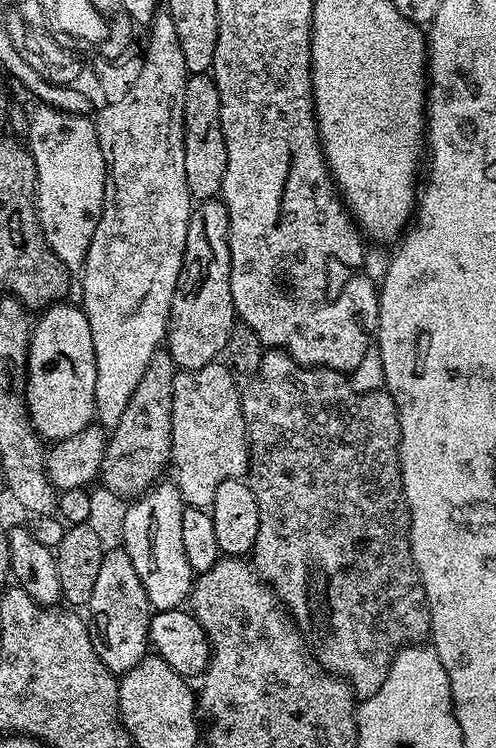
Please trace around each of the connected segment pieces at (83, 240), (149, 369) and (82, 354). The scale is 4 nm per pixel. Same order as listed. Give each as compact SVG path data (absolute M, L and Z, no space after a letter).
M40 104L33 112L31 109L26 143L36 167L36 213L42 234L50 250L54 250L54 254L58 254L61 262L68 267L69 273L83 273L86 254L90 250L90 238L94 238L94 230L98 230L98 218L102 218L104 191L108 181L102 146L98 146L96 125L84 112L67 112L52 108L49 104Z
M158 350L154 354L154 358L150 358L150 366L146 366L146 374L142 374L142 378L138 381L138 386L134 389L134 394L130 394L130 402L126 402L126 410L122 410L122 418L116 429L110 432L107 437L108 445L104 451L102 458L102 466L100 467L100 482L103 487L106 487L118 496L125 500L138 498L145 492L149 491L163 476L164 471L169 471L170 461L172 458L172 407L174 406L174 378L178 369L175 362L172 360L172 355L166 350Z
M69 302L48 305L35 317L34 331L28 342L28 375L24 385L24 403L28 405L28 418L36 435L48 442L65 440L93 423L96 411L96 355L90 322L83 307Z

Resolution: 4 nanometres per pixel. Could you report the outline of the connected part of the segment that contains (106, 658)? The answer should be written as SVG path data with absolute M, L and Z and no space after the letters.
M122 546L107 549L101 558L94 592L86 605L92 645L106 670L117 674L129 672L138 666L138 662L142 662L144 656L149 655L148 627L153 611L151 602L146 598L142 578L138 578L138 570L134 570L134 562L130 562L130 554Z

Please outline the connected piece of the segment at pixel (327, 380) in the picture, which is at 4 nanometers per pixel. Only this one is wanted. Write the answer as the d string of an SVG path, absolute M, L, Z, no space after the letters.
M279 350L265 351L264 356L260 360L260 365L255 376L247 381L248 389L243 389L240 397L240 405L242 406L242 414L244 415L244 424L248 428L248 470L246 473L246 482L252 488L254 498L258 502L258 538L256 544L252 547L250 553L250 563L256 570L257 576L276 593L276 597L280 599L281 605L290 613L297 629L302 633L303 639L310 645L311 651L316 651L315 659L327 671L331 672L337 678L343 678L352 686L352 691L357 697L367 698L372 696L378 690L378 686L382 686L382 682L386 682L386 674L390 674L390 666L397 652L402 648L419 645L421 642L429 639L432 630L432 619L430 618L430 610L426 602L426 590L422 586L422 578L416 569L416 563L412 557L412 539L410 538L410 530L412 523L410 522L410 514L408 513L408 503L404 497L404 487L402 486L402 470L400 469L400 423L398 422L398 414L396 407L392 401L392 396L386 390L380 392L360 392L356 393L354 389L348 385L349 377L342 372L335 372L333 368L309 368L288 355L287 352Z

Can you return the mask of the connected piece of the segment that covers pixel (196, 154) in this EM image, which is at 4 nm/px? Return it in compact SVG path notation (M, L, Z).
M192 74L186 82L186 102L184 103L184 149L186 150L186 186L193 201L214 200L220 196L222 178L226 174L226 138L222 138L222 118L218 86L211 75Z

